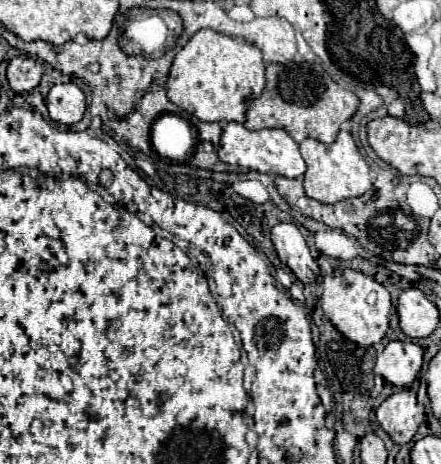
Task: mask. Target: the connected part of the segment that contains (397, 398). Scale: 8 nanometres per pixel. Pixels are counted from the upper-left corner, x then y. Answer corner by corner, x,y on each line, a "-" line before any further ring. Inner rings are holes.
410,390
392,394
376,410
376,420
396,444
410,442
424,416
424,408
416,402
416,394

